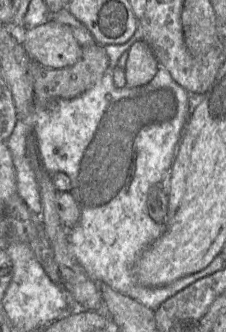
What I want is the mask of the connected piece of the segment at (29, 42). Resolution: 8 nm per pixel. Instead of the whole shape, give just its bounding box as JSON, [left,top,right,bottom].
[19,20,82,68]

